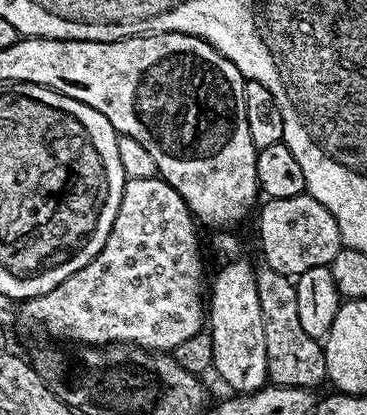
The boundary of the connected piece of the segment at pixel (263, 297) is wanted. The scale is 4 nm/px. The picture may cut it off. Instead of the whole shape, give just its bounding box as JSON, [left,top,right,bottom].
[255,266,327,390]

